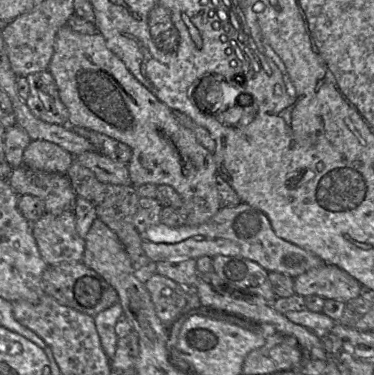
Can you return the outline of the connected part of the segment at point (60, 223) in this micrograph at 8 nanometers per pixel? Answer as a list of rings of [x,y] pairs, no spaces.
[[[72,211],[60,215],[45,213],[31,224],[31,230],[40,255],[48,265],[82,260],[85,241],[77,234]]]

